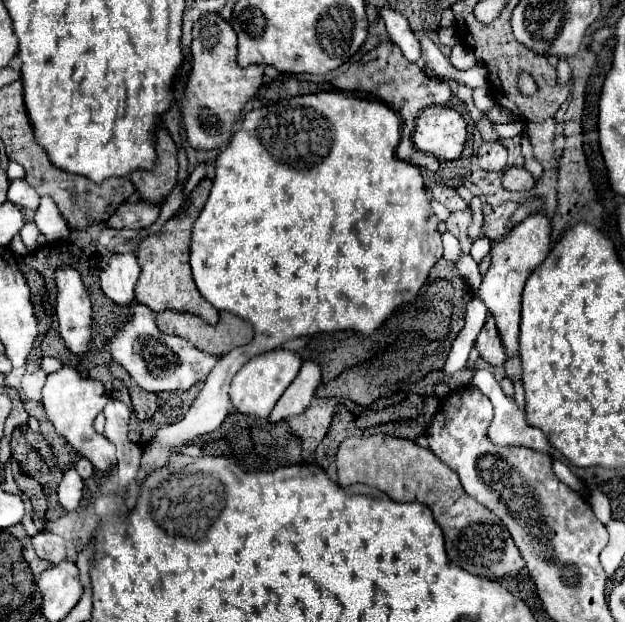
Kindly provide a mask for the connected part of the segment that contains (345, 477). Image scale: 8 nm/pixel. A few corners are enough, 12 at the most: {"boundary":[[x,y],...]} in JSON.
{"boundary":[[388,434],[340,442],[362,482],[432,510],[448,558],[502,578],[524,558],[500,518],[428,448]]}

